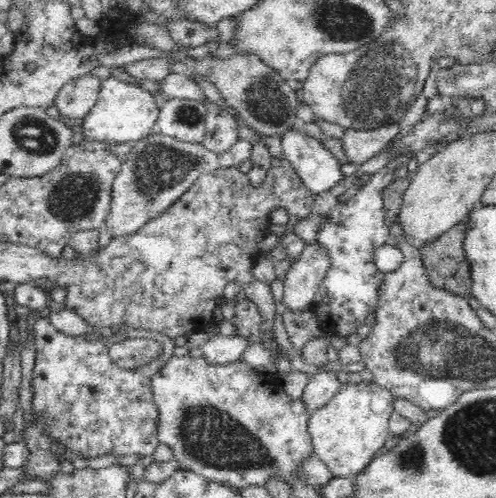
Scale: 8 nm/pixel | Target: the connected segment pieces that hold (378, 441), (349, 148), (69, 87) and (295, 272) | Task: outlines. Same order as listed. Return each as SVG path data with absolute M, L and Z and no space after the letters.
M348 382L341 384L338 394L324 408L309 414L308 431L314 452L330 468L334 478L356 479L382 453L380 450L391 435L389 422L395 412L394 400L392 392L376 382Z
M399 124L379 127L374 130L354 130L342 128L344 136L341 138L344 154L352 164L364 164L370 157L376 156L380 151L385 149L389 142L400 133Z
M92 74L66 84L56 96L56 107L61 117L86 119L97 106L102 86L102 78Z
M317 242L304 247L283 280L283 301L290 312L310 309L330 263Z

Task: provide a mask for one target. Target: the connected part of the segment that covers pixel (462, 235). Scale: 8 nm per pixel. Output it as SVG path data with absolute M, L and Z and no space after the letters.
M466 217L461 220L458 226L454 226L454 228L443 232L434 240L428 241L419 248L429 281L436 288L457 295L463 294L466 297L472 296L472 263L466 257L466 249L464 248L468 224L470 224L470 219Z

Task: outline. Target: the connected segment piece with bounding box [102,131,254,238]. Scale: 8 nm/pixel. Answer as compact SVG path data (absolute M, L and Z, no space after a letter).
M158 131L142 140L133 141L130 152L123 156L119 164L118 176L114 178L110 208L103 220L102 229L106 228L112 238L136 234L142 226L168 212L202 174L210 174L218 168L237 167L251 160L253 146L250 140L240 139L232 146L232 150L216 154L202 143L188 143Z

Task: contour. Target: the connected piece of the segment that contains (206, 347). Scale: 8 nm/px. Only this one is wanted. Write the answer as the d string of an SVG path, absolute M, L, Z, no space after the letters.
M214 335L199 346L204 358L216 364L240 361L250 341L242 335Z

